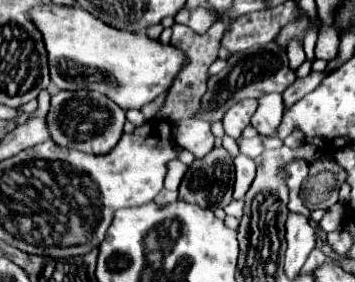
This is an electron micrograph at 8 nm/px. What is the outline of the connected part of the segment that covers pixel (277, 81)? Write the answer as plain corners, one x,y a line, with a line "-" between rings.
270,43
260,51
234,53
228,57
228,67
208,79
208,91
202,97
202,105
200,105
200,111
196,113
196,117
210,121
210,123
220,121
224,117
226,109
230,109
230,105
238,103
242,99
248,99
248,97
258,99
264,93
272,93
272,91
284,93
284,89
288,85
292,85
294,81
296,81
296,71
290,69
286,51
282,47
278,47
276,43

